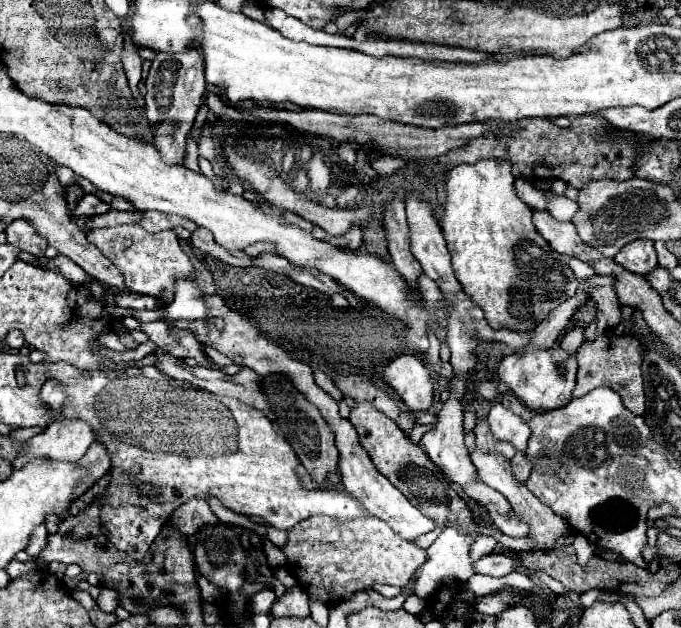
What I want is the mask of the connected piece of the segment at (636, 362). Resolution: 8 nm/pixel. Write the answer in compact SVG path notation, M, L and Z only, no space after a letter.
M612 329L596 333L596 339L584 341L578 347L578 377L572 397L582 397L598 387L610 387L622 397L626 409L630 409L634 415L642 415L646 409L646 397L642 389L642 359L644 351L638 339L630 335L616 335Z

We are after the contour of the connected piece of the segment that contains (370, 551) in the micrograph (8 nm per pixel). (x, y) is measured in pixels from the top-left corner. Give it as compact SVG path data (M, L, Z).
M318 515L314 519L300 521L288 533L288 543L282 547L290 567L298 567L302 589L310 599L318 599L322 605L332 607L336 603L352 599L360 591L372 589L374 583L406 585L416 569L426 561L426 551L416 543L402 539L388 523L376 517L354 519L348 527L340 527L336 519Z

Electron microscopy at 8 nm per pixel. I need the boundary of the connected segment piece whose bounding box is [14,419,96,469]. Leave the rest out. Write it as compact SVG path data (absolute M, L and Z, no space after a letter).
M62 419L50 423L46 431L28 439L28 451L16 459L14 469L24 467L28 459L48 457L48 459L82 459L90 443L96 439L94 429L82 419Z

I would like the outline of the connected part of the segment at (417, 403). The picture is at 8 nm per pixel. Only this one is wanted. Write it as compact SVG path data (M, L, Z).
M404 353L384 369L386 383L402 397L410 411L426 411L434 401L430 367L420 355Z

